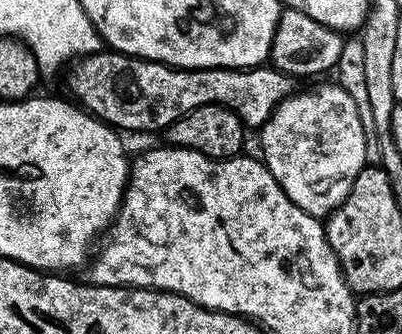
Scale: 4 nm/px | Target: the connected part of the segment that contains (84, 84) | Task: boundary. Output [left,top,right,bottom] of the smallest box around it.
[66,50,297,133]

